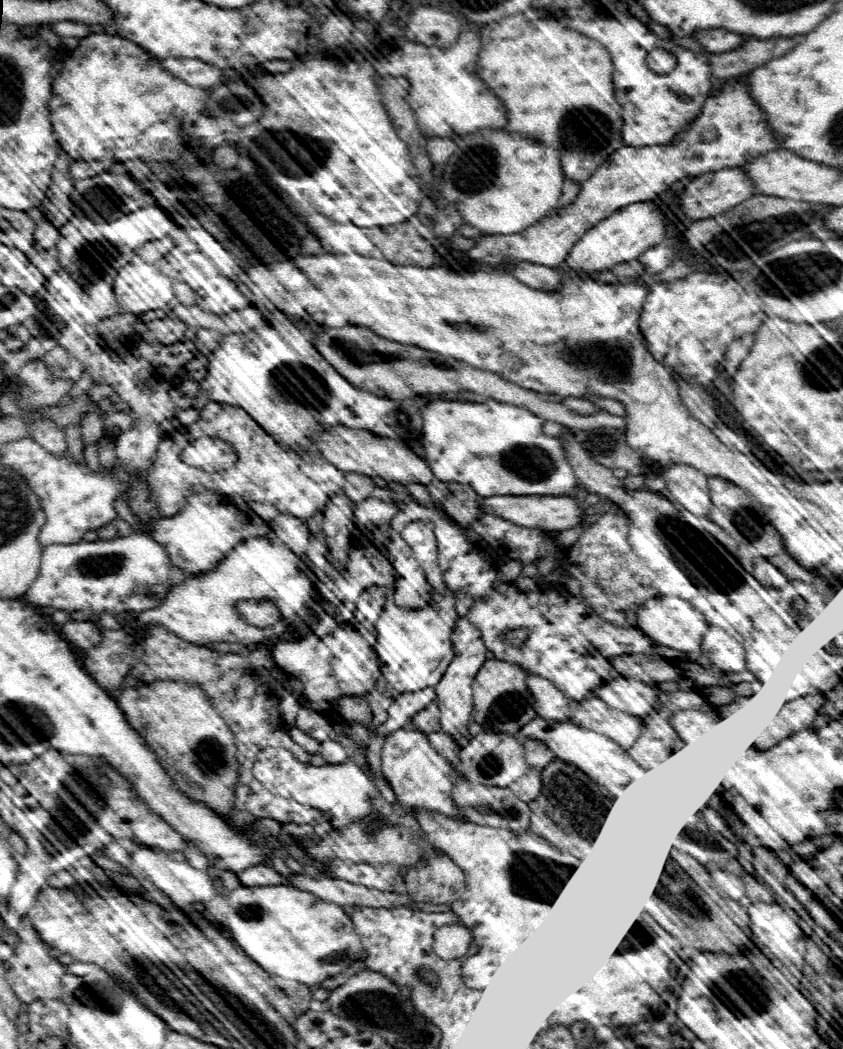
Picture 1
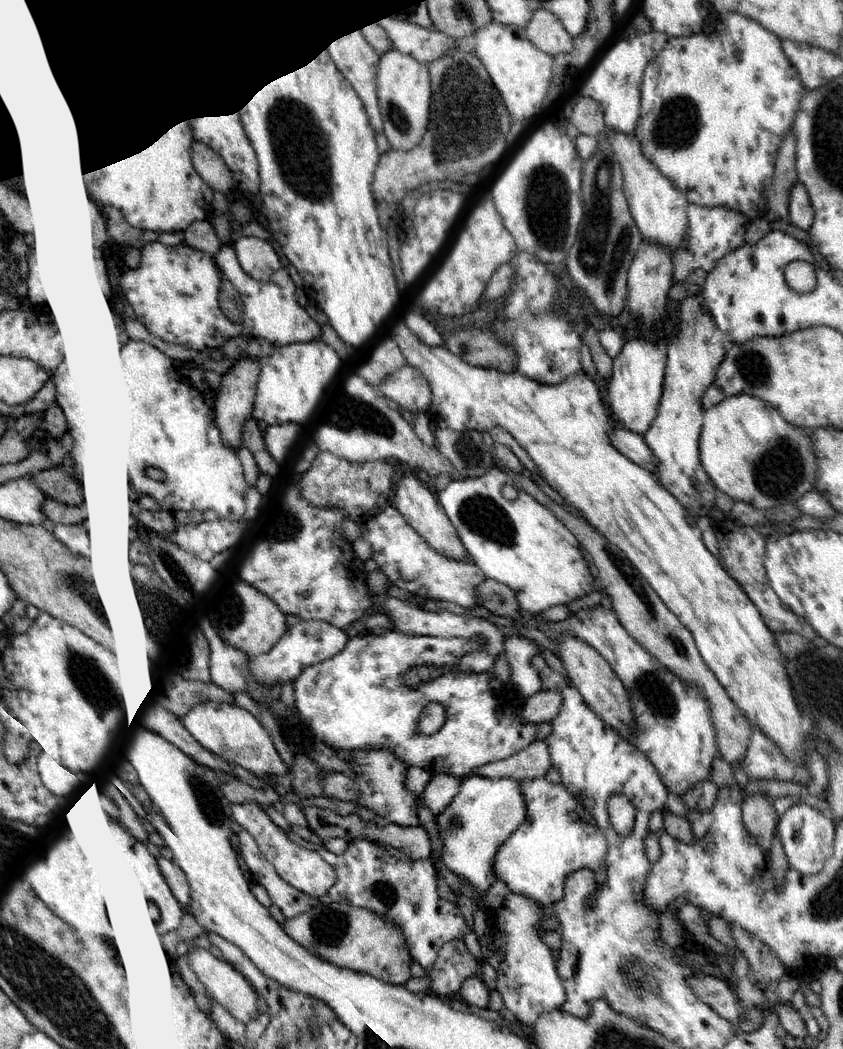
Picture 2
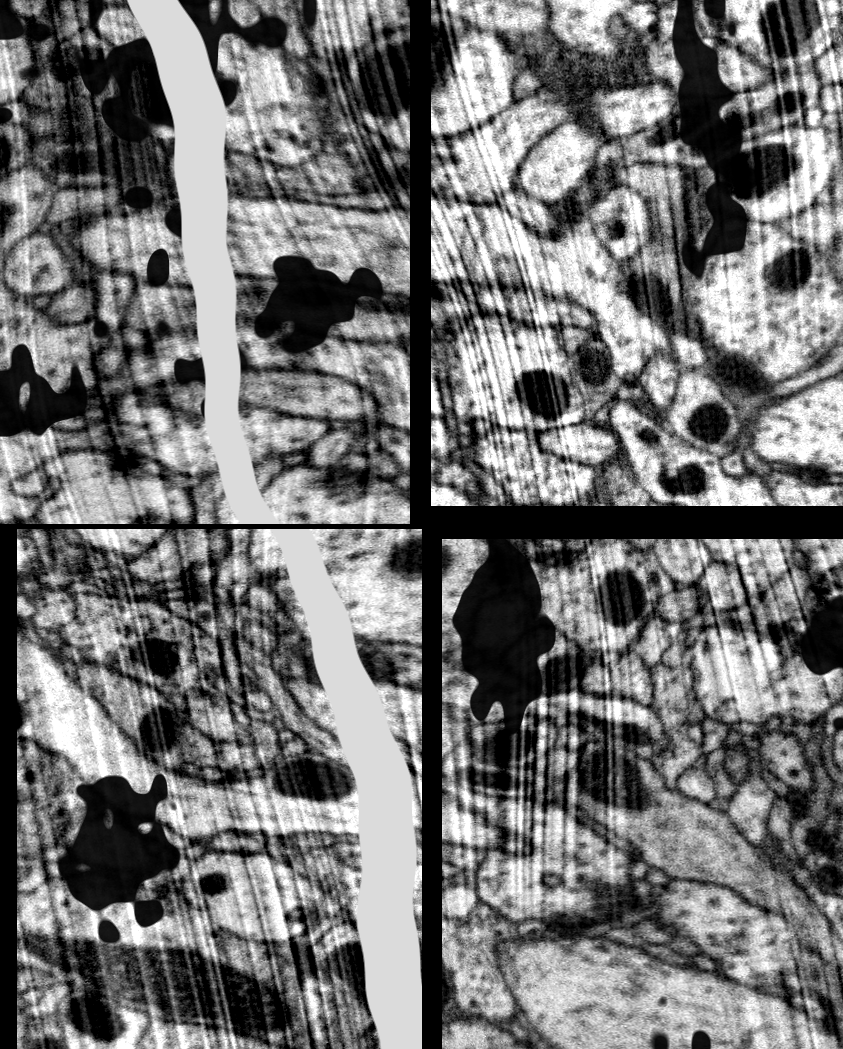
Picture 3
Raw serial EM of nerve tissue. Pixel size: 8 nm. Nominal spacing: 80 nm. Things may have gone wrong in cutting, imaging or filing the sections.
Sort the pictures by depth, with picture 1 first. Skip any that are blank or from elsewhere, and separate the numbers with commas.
1, 2, 3

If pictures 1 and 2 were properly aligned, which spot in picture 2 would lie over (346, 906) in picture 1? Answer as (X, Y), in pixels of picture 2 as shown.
(112, 815)

